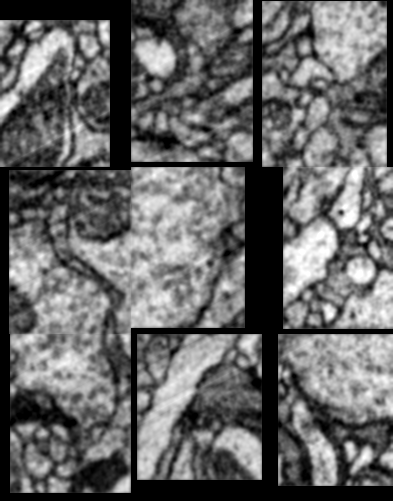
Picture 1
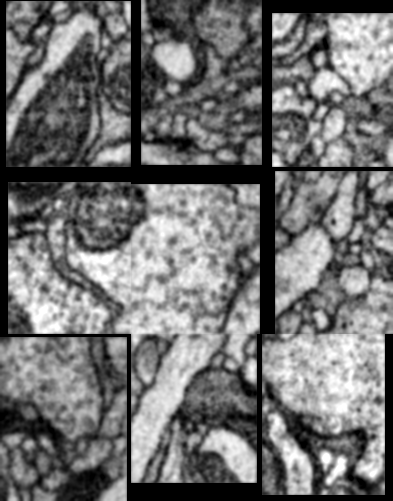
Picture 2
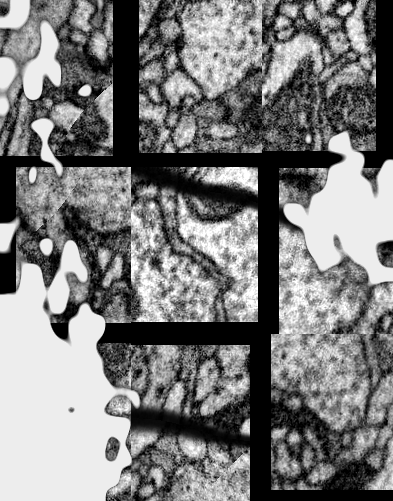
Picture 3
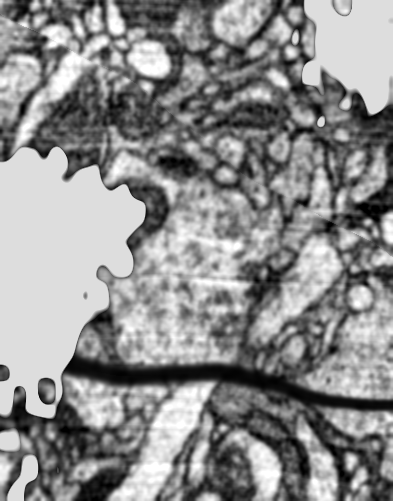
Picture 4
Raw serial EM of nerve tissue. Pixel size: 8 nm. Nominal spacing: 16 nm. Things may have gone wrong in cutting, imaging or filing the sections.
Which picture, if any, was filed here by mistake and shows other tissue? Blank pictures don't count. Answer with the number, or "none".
none

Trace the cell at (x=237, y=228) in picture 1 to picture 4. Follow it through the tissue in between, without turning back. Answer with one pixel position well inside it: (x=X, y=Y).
(x=280, y=264)

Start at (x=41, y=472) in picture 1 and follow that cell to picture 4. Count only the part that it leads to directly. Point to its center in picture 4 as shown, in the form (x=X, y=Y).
(x=49, y=459)

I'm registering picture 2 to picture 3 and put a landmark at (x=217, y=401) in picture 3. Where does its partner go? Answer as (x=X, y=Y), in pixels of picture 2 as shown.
(x=389, y=192)

